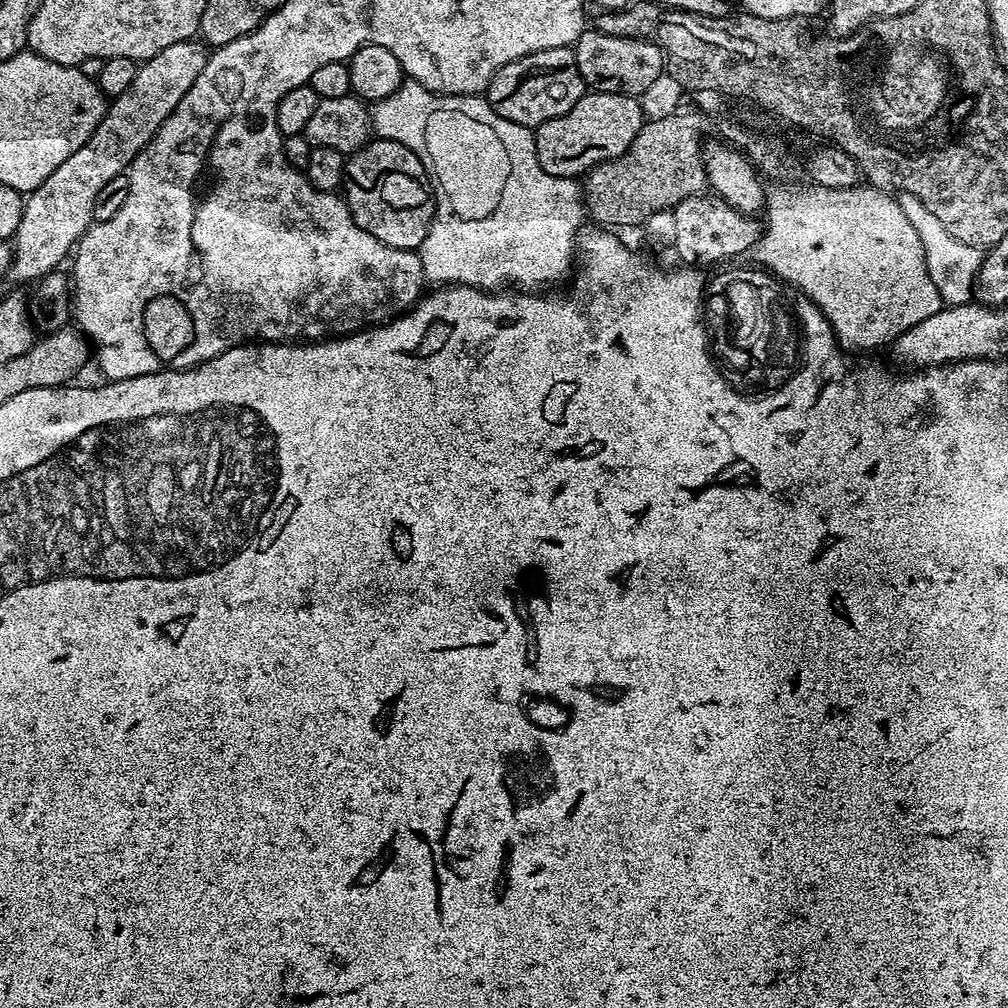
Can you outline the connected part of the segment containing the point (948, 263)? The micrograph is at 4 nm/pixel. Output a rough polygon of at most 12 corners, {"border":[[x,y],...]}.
{"border":[[920,198],[896,199],[943,303],[969,303],[983,249],[958,242]]}

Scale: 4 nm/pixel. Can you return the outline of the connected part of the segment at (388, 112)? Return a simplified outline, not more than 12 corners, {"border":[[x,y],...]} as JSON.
{"border":[[405,79],[372,131],[422,162],[436,286],[544,290],[586,224],[571,176],[483,95]]}

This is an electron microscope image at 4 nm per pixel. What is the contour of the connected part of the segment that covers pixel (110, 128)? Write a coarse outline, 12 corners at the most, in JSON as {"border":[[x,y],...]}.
{"border":[[209,53],[137,67],[83,144],[27,193],[11,279],[69,259],[94,202],[182,102]]}

